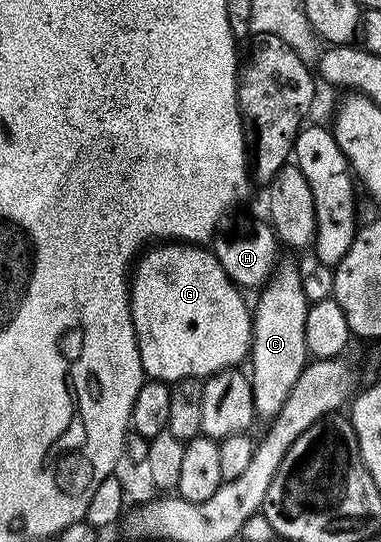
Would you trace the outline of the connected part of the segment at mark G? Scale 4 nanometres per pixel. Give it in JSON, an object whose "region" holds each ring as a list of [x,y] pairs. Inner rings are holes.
{"region":[[[162,241],[147,246],[133,264],[130,321],[138,338],[141,370],[151,379],[169,384],[178,379],[205,380],[217,371],[237,368],[250,354],[251,304],[224,273],[213,250],[204,248]]]}

